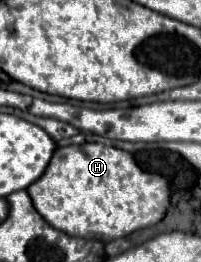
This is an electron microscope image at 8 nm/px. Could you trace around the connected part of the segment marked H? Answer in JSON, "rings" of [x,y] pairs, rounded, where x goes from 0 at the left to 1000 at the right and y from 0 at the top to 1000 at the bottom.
{"rings":[[[532,550],[284,565],[234,649],[134,718],[134,740],[174,802],[264,870],[343,901],[502,924],[781,855],[841,779],[841,718],[811,672],[701,649],[642,580]]]}

